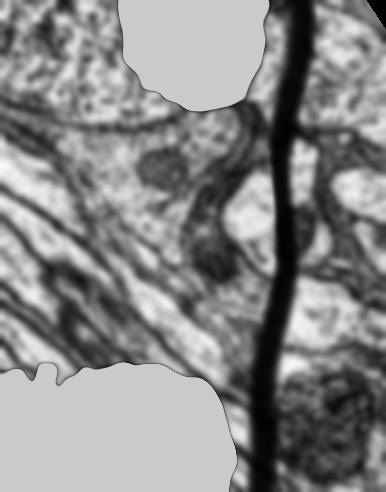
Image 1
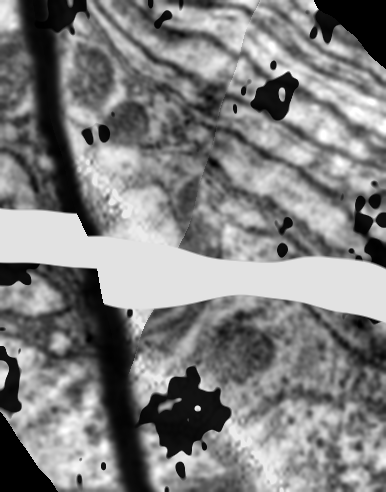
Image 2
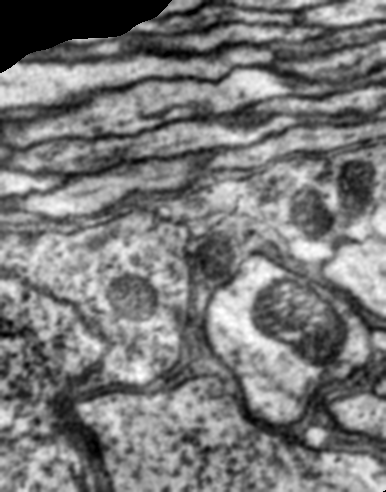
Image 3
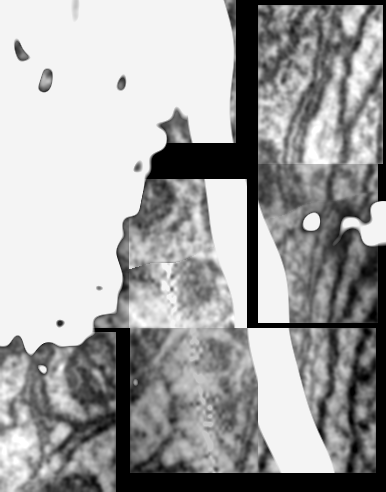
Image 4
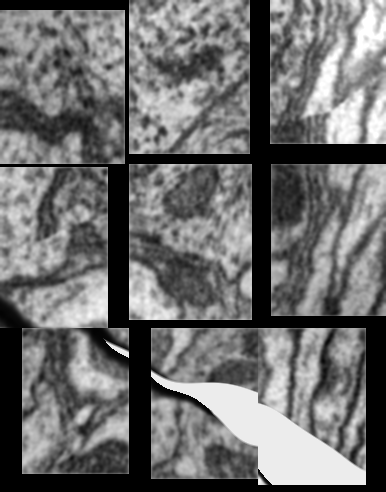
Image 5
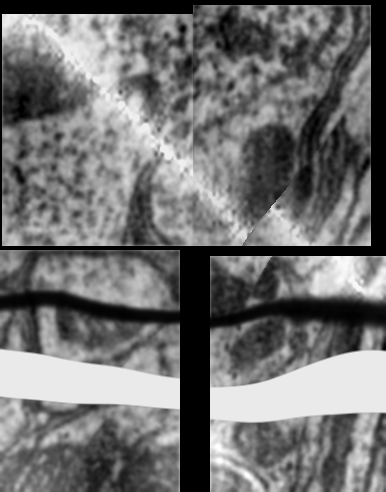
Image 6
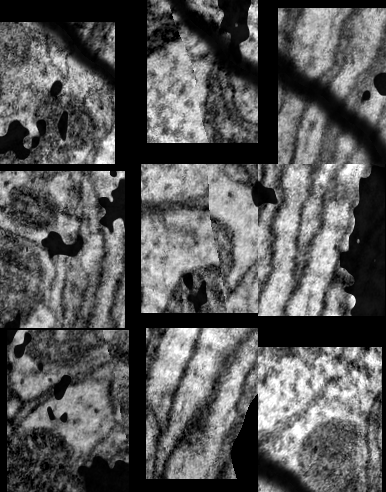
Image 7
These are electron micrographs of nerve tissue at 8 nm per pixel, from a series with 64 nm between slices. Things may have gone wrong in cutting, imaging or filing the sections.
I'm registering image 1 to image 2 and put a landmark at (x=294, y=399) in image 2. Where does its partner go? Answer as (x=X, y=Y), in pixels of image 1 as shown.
(x=125, y=129)

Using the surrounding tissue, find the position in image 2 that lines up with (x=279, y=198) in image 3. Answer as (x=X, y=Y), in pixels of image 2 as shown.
(x=160, y=128)

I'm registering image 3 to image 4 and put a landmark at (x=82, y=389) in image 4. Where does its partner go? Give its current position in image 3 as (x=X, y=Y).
(x=346, y=342)

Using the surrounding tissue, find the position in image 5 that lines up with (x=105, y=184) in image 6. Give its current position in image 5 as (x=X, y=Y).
(x=5, y=217)

